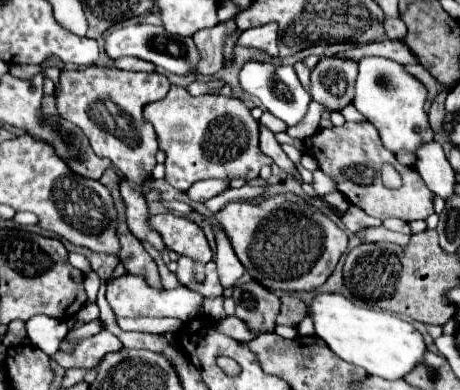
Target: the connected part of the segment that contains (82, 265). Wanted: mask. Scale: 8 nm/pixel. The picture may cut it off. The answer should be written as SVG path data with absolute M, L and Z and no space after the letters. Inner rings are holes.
M69 252L68 261L72 266L78 268L84 274L89 273L91 271L91 266L89 261L84 257L83 254L76 252Z

